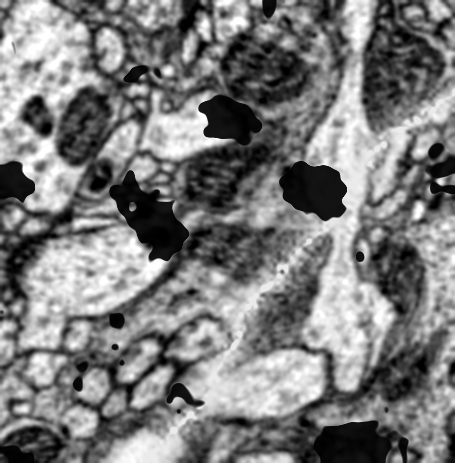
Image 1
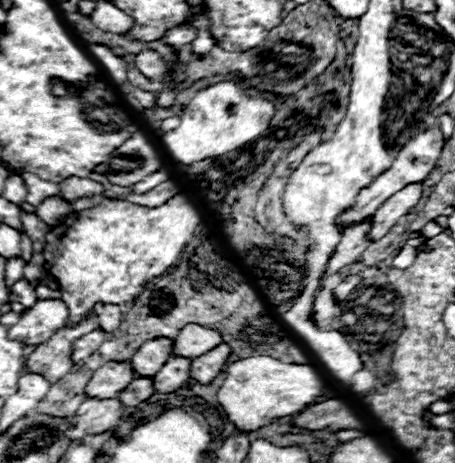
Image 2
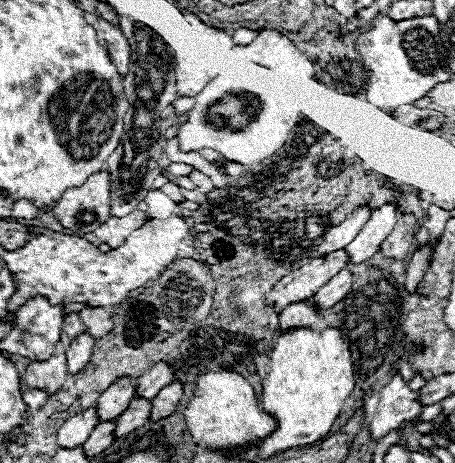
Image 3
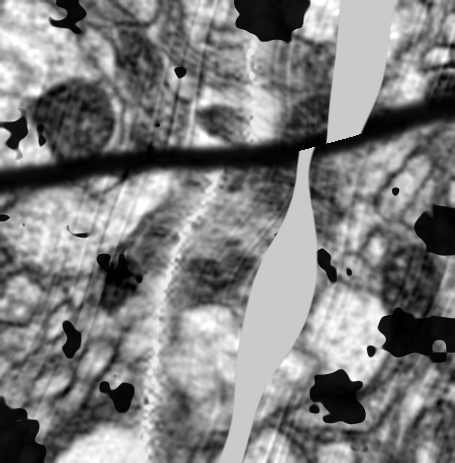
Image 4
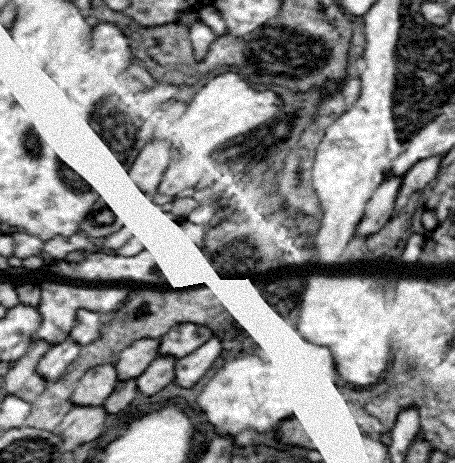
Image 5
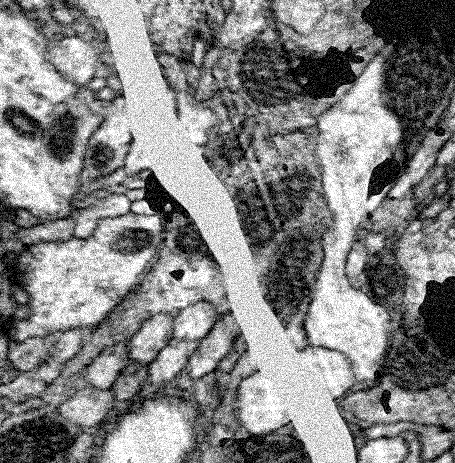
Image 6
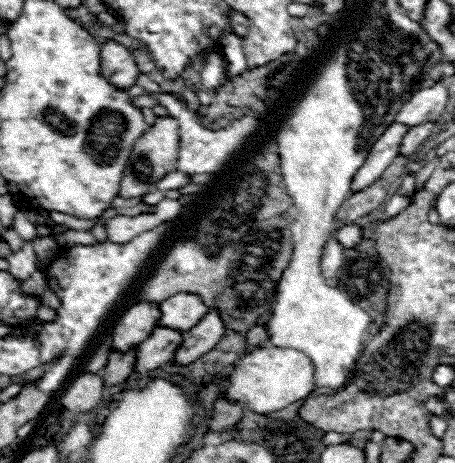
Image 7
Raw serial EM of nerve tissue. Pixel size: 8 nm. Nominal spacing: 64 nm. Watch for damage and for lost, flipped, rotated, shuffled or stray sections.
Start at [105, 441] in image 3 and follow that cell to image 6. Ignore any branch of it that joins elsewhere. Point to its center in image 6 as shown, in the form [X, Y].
[133, 379]

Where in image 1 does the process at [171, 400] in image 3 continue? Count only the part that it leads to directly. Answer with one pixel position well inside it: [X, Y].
[194, 379]

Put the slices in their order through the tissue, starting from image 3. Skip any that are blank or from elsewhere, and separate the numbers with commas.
3, 4, 2, 5, 1, 7, 6

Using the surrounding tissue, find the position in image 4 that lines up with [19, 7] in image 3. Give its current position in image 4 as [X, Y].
[6, 15]

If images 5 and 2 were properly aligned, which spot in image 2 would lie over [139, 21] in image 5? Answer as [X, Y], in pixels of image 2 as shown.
[130, 44]

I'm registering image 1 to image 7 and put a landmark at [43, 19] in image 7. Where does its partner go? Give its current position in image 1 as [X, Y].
[34, 11]

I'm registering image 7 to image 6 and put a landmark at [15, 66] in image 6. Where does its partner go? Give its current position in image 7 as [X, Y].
[55, 68]

